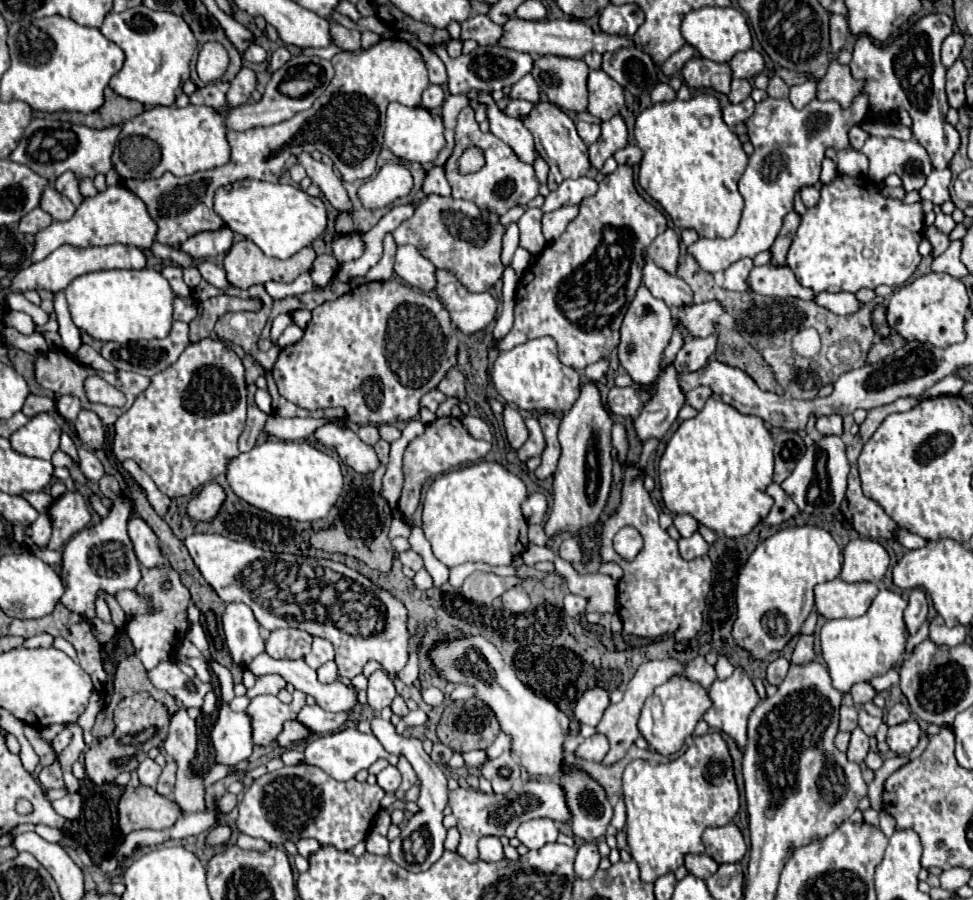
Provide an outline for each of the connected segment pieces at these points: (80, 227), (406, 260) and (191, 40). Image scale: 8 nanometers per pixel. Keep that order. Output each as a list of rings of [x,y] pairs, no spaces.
[[[120,184],[108,186],[104,192],[84,198],[84,202],[76,208],[76,214],[70,220],[66,222],[54,220],[48,228],[44,228],[44,232],[34,234],[32,262],[46,258],[50,252],[54,252],[62,244],[72,244],[78,248],[124,244],[124,246],[136,246],[144,250],[154,242],[154,236],[156,236],[156,224],[148,216],[144,202]]]
[[[398,246],[396,252],[396,274],[414,288],[422,292],[432,292],[436,288],[436,268],[426,260],[414,246]]]
[[[136,6],[122,14],[110,12],[100,32],[126,54],[122,70],[110,80],[110,88],[124,98],[142,102],[146,108],[172,106],[176,90],[190,78],[190,60],[198,50],[198,42],[188,24],[172,12],[154,12],[146,6]]]

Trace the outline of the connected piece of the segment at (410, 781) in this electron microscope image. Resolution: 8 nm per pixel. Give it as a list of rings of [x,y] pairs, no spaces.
[[[400,756],[400,762],[398,762],[398,770],[402,772],[402,784],[400,784],[400,788],[394,792],[394,796],[396,796],[398,800],[404,800],[404,794],[410,790],[410,786],[416,784],[416,774],[414,774],[412,766],[408,764],[408,760],[402,758],[402,756]]]

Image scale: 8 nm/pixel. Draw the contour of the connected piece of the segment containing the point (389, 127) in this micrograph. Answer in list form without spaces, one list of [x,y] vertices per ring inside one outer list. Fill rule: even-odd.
[[[398,102],[388,104],[388,116],[386,116],[386,130],[384,130],[384,144],[392,154],[406,162],[420,162],[428,164],[432,162],[438,152],[446,146],[444,140],[444,126],[442,118],[436,112],[430,112],[426,108],[408,108]]]

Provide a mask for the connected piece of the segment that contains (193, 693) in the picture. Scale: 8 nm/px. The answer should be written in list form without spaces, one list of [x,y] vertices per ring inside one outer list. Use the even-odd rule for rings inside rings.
[[[172,660],[156,666],[148,672],[148,676],[158,690],[166,690],[176,698],[176,702],[186,708],[202,708],[204,696],[212,690],[210,682],[188,678]]]

